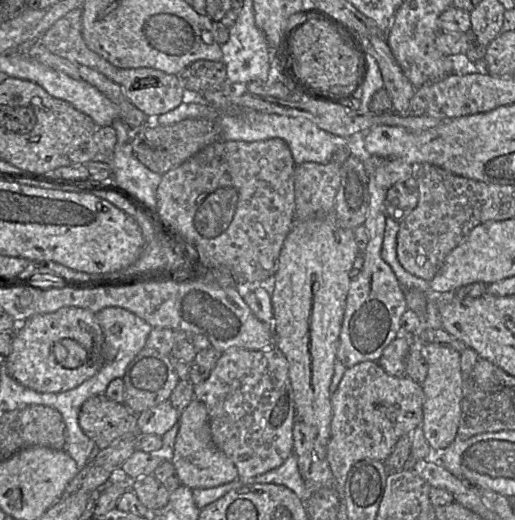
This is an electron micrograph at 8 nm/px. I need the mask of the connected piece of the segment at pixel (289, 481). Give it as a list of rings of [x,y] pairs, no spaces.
[[[294,451],[281,466],[254,477],[238,478],[229,483],[223,484],[223,487],[224,491],[228,492],[234,488],[242,486],[243,484],[253,483],[283,485],[294,492],[303,503],[306,502],[312,494],[312,491],[308,489],[299,472],[297,455]]]

